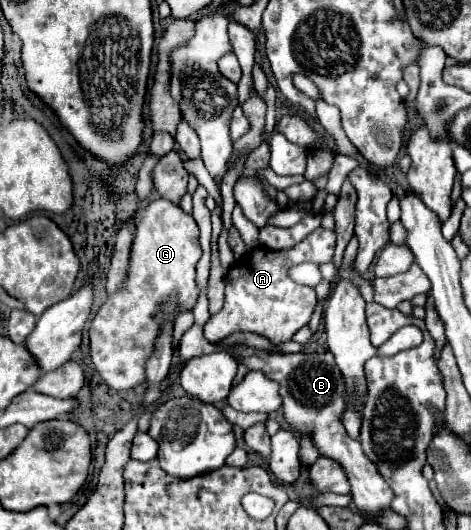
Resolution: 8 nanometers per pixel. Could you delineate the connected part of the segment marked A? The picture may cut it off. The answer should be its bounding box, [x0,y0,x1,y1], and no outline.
[204,228,336,344]

